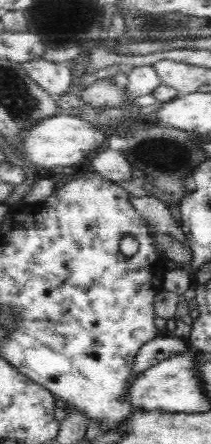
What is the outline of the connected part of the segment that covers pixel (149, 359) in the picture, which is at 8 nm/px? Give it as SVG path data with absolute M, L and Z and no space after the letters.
M173 336L157 337L152 341L146 342L137 351L129 377L127 377L124 390L122 391L122 400L131 407L131 386L137 382L139 377L143 376L143 372L146 372L161 360L180 354L187 348L187 341Z

